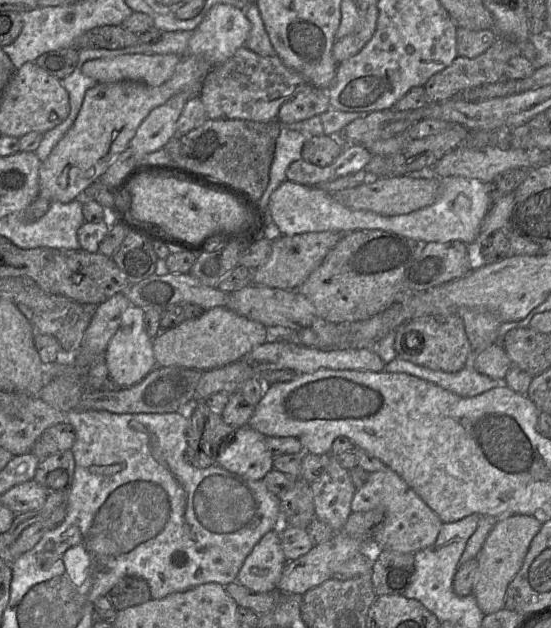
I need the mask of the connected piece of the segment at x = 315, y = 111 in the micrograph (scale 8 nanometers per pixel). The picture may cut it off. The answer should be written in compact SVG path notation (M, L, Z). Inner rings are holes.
M309 85L281 105L276 119L282 125L289 125L320 115L329 109L327 90Z

